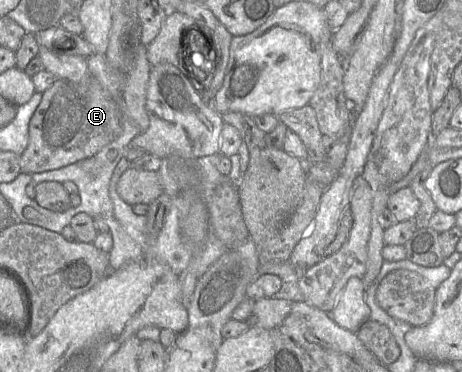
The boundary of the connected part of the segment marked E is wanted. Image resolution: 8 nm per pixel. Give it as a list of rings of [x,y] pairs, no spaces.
[[[89,72],[89,78],[82,83],[67,79],[55,79],[42,99],[29,123],[29,142],[20,156],[21,173],[34,174],[55,170],[95,156],[115,140],[122,132],[122,117],[116,101]]]

